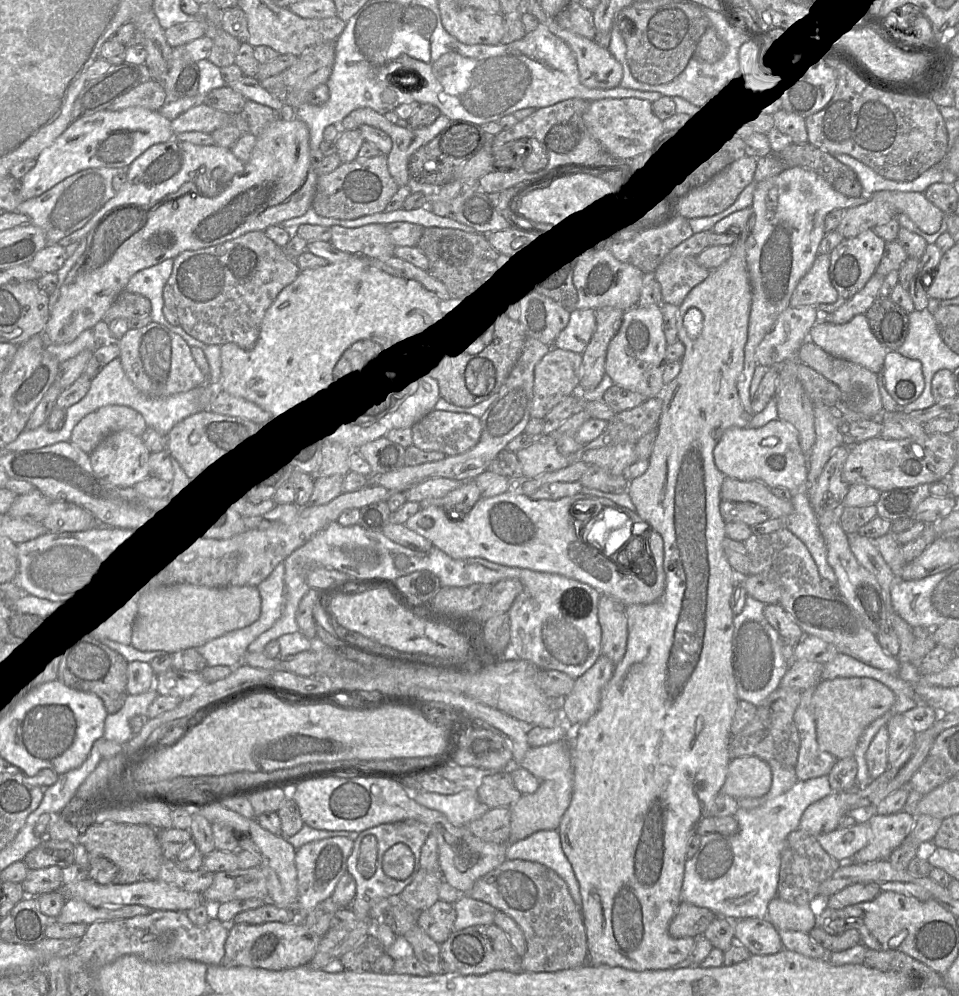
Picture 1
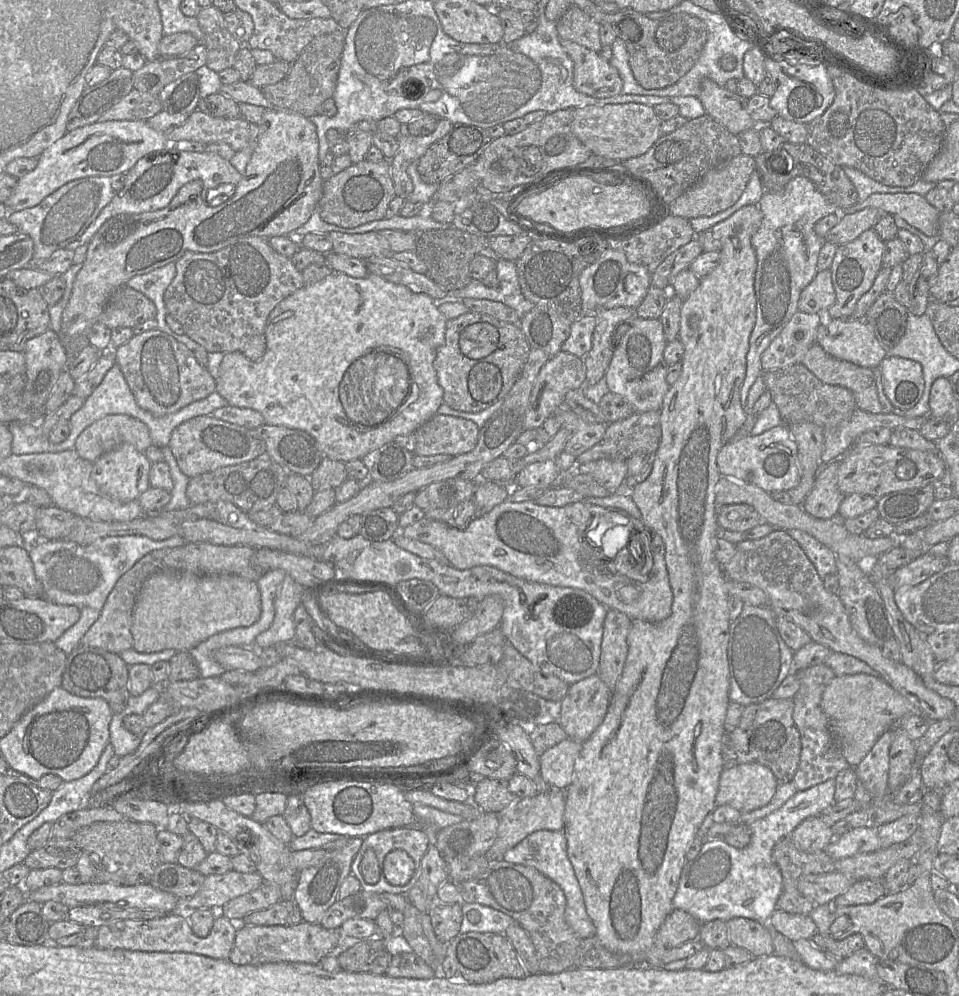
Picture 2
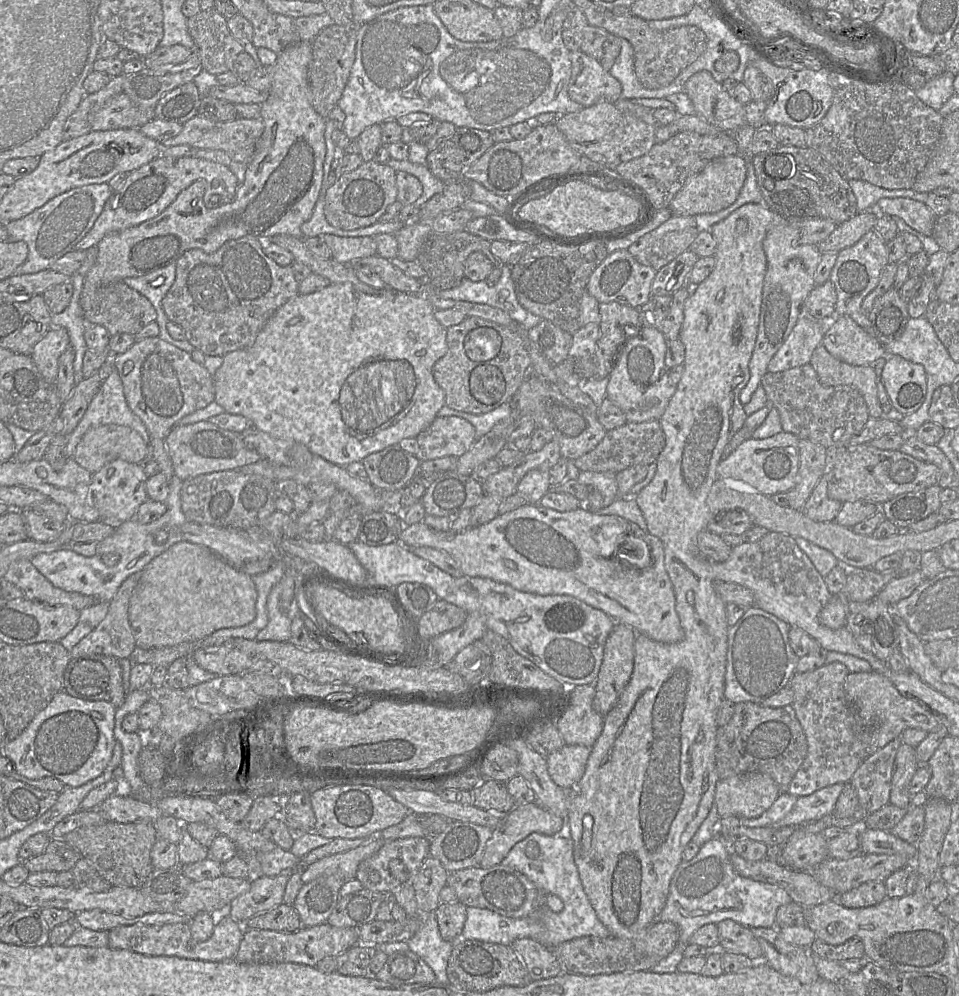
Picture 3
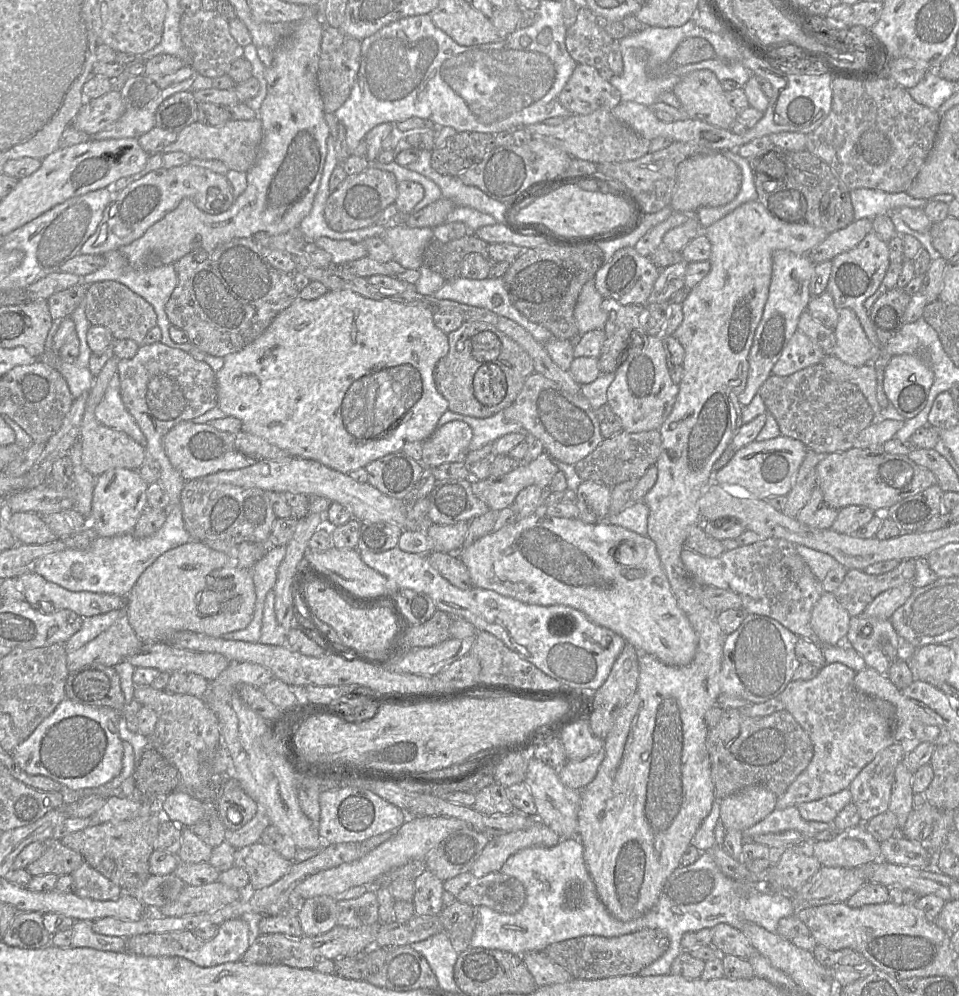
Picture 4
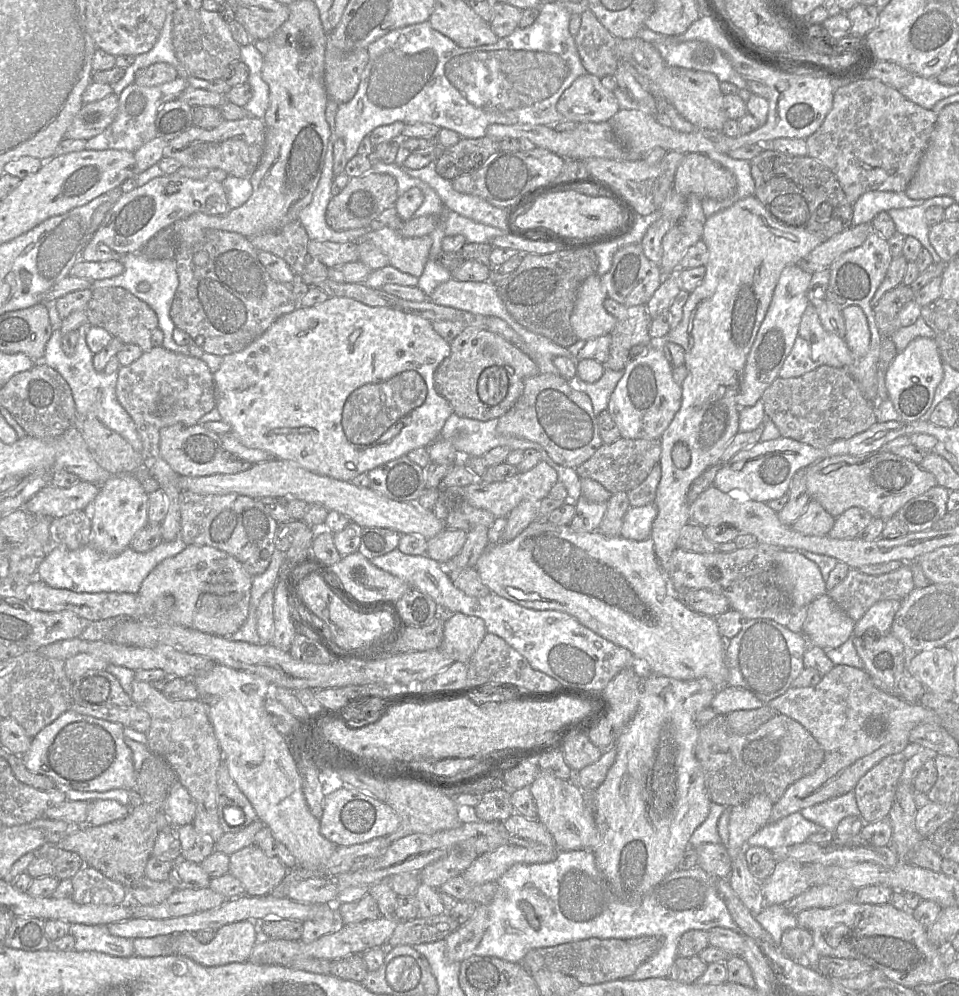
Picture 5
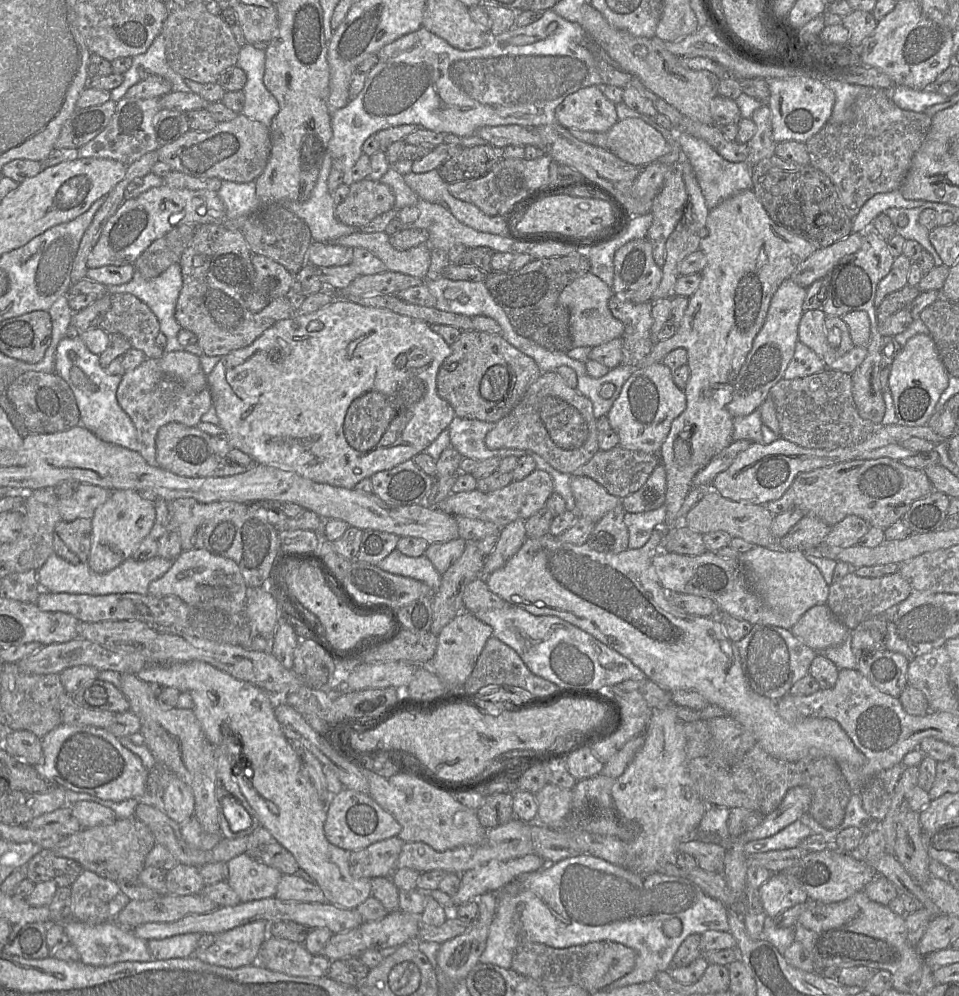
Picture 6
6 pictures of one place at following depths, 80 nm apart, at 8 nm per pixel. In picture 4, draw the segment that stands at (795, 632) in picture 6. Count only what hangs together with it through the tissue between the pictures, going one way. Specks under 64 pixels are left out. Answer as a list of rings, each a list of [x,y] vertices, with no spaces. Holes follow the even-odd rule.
[[[824,592],[813,606],[810,626],[823,646],[846,641],[850,616],[833,593]]]

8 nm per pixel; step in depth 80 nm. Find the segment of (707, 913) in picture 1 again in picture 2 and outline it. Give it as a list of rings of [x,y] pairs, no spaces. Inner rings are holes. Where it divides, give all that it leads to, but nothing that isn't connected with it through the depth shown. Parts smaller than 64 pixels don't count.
[[[673,909],[658,929],[654,945],[659,949],[674,948],[698,938],[701,923],[681,909]]]

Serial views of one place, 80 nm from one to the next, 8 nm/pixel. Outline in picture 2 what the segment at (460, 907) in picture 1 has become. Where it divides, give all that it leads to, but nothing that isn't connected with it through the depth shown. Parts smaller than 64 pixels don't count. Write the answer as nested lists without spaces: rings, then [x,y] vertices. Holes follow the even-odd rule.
[[[462,903],[460,934],[468,932],[505,935],[507,927],[517,923],[512,917],[478,903]]]

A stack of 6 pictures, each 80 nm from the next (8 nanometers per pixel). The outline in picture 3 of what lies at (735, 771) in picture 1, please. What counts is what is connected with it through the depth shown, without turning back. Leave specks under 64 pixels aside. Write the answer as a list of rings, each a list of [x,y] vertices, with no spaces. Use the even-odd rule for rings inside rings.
[[[752,772],[719,779],[714,804],[720,818],[756,818],[771,807],[780,793],[779,786],[770,776]]]

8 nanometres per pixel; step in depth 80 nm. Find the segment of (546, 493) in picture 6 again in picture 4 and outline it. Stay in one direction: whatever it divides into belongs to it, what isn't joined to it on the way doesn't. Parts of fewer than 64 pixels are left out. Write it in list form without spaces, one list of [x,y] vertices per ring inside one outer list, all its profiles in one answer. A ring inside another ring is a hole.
[[[543,452],[530,463],[521,462],[518,468],[504,476],[472,479],[472,491],[489,509],[499,512],[510,507],[519,492],[530,485],[547,489],[558,471],[551,457]]]

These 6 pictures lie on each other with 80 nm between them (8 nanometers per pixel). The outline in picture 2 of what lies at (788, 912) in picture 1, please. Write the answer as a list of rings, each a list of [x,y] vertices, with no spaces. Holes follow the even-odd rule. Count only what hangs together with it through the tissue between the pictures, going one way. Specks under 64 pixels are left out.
[[[779,909],[774,910],[767,925],[791,941],[810,939],[817,932],[809,915],[790,914]]]

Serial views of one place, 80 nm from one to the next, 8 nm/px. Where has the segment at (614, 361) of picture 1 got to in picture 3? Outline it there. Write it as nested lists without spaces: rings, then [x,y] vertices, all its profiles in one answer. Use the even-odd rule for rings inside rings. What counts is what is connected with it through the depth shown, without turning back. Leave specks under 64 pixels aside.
[[[643,326],[637,336],[628,339],[620,349],[609,374],[607,397],[626,416],[627,422],[641,423],[659,420],[676,391],[665,365],[666,342],[663,333],[653,327]]]

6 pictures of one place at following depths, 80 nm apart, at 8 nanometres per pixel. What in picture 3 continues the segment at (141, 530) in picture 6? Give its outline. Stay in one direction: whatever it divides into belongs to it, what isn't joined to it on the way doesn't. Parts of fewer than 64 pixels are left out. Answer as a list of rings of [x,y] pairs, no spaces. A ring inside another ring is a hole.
[[[117,459],[91,477],[91,502],[98,510],[99,520],[113,528],[134,519],[137,509],[148,498],[145,486],[147,475],[140,464]]]

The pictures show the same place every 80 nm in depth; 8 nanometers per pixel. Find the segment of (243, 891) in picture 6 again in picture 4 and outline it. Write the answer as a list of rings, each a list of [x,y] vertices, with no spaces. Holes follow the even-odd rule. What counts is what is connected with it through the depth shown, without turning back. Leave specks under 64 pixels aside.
[[[260,841],[236,849],[234,866],[245,870],[249,876],[249,890],[267,887],[283,877],[293,861],[282,857],[272,848]]]

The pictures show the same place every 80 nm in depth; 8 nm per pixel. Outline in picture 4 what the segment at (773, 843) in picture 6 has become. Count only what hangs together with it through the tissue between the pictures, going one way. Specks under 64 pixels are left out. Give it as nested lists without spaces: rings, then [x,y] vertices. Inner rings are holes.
[[[794,806],[783,810],[774,809],[763,820],[742,831],[742,834],[744,841],[746,841],[758,835],[794,830],[803,834],[809,840],[813,840],[815,834],[829,829],[835,829],[834,822],[824,823],[804,820],[799,813],[799,809]]]

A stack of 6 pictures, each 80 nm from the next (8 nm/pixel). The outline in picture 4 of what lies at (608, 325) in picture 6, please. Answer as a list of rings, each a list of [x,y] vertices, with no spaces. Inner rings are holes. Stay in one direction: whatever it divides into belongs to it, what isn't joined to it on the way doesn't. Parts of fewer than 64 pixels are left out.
[[[594,279],[587,281],[579,294],[574,308],[574,318],[579,335],[592,330],[604,330],[607,314],[601,308],[603,297],[595,287]]]

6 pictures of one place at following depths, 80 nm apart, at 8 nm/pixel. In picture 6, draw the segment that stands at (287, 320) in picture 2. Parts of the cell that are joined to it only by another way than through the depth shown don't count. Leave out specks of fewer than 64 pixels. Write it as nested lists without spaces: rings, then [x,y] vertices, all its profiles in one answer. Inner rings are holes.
[[[334,299],[327,306],[310,314],[295,313],[293,316],[280,320],[265,330],[261,336],[259,336],[254,342],[244,348],[232,350],[227,355],[221,357],[220,361],[216,364],[212,372],[208,375],[208,388],[212,396],[212,403],[215,406],[217,417],[219,418],[219,426],[227,434],[229,444],[248,454],[256,463],[274,466],[283,470],[293,471],[296,474],[307,478],[313,482],[329,484],[336,487],[342,487],[346,489],[354,489],[356,484],[364,478],[370,478],[373,474],[389,470],[393,467],[413,459],[414,456],[423,452],[437,437],[445,430],[456,416],[451,405],[440,398],[437,393],[436,377],[440,366],[443,361],[451,354],[451,347],[444,341],[444,339],[435,333],[430,325],[426,322],[415,319],[406,315],[401,315],[393,312],[389,309],[376,308],[363,306],[344,299]]]

